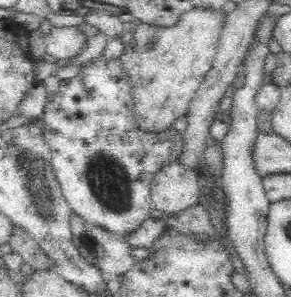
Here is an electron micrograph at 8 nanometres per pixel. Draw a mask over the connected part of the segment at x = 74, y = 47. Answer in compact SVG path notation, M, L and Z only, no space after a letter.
M71 26L68 28L52 28L50 35L44 40L48 54L57 59L71 62L74 57L82 55L90 45L90 38L84 29Z

